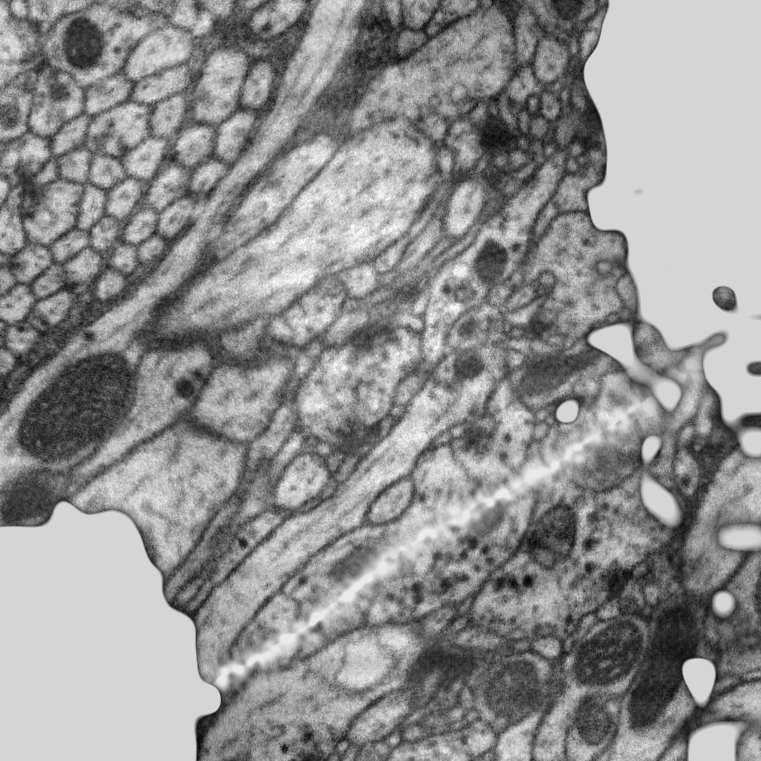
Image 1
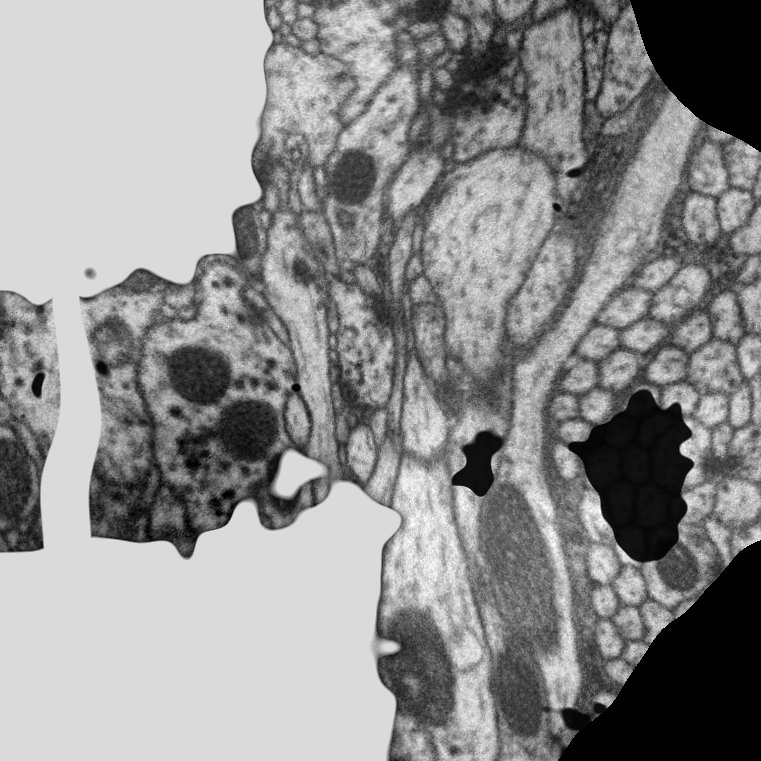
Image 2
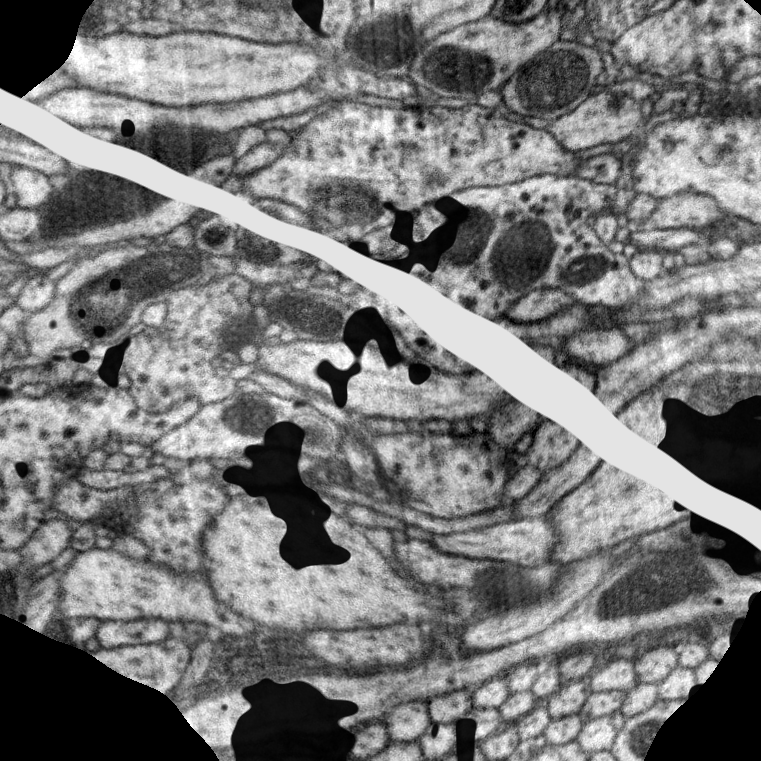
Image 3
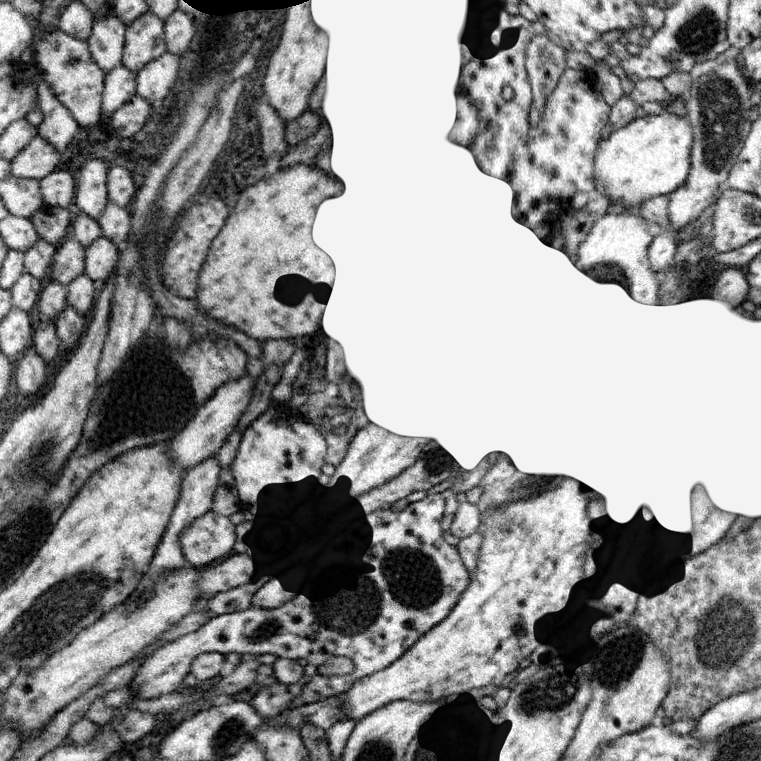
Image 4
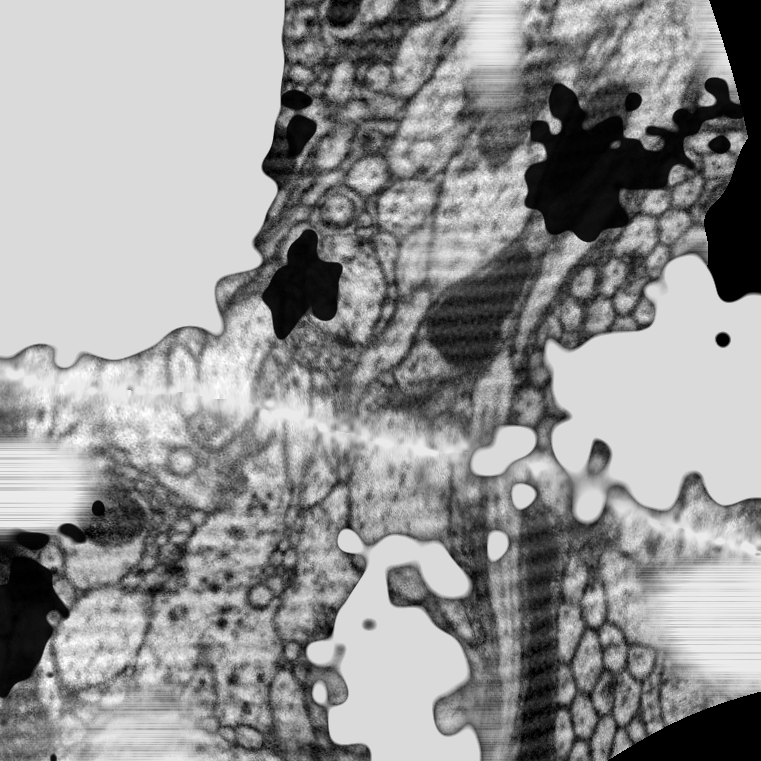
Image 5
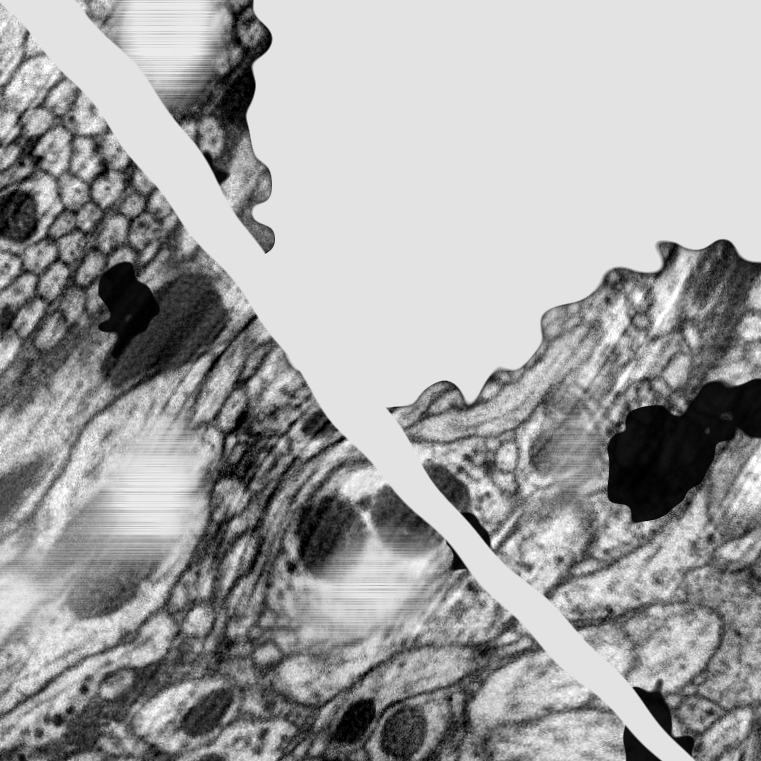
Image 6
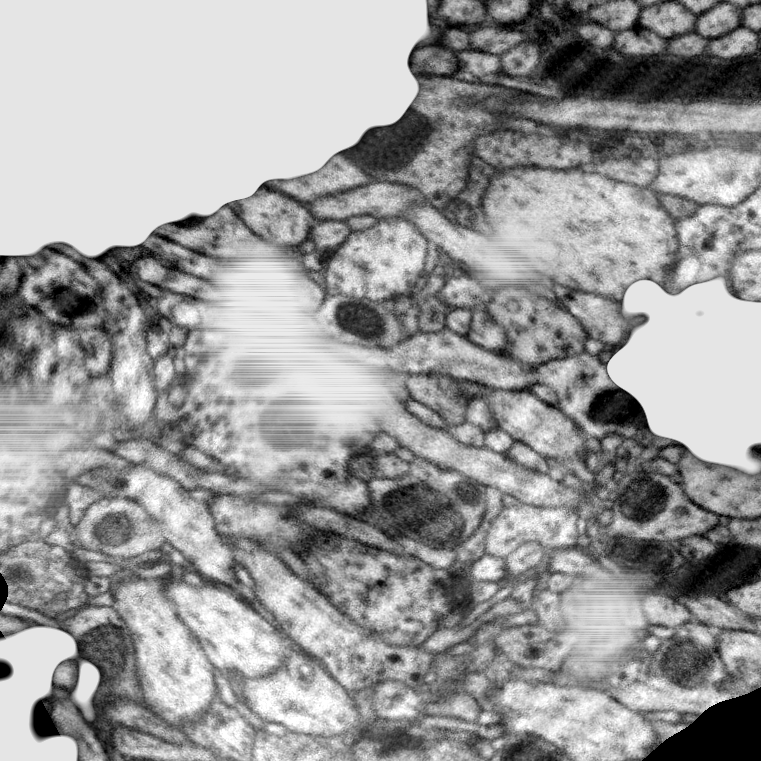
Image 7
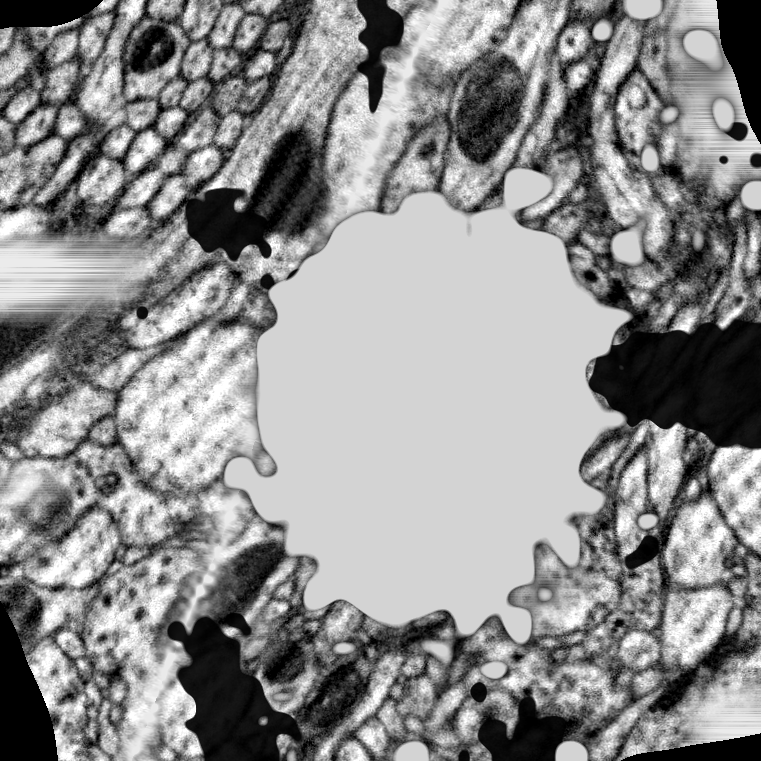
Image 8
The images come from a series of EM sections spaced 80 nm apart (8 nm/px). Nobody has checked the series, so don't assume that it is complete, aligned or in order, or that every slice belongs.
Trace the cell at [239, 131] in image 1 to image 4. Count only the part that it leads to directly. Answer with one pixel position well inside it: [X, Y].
[115, 225]

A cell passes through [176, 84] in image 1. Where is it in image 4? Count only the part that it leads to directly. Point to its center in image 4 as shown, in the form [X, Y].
[37, 160]

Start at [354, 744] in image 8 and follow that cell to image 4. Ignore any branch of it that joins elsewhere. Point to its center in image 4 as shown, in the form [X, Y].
[731, 289]

